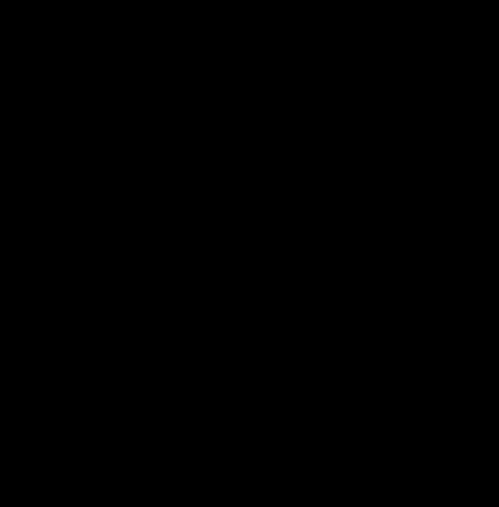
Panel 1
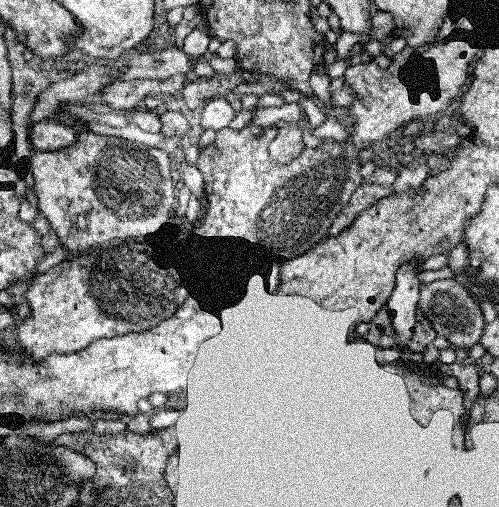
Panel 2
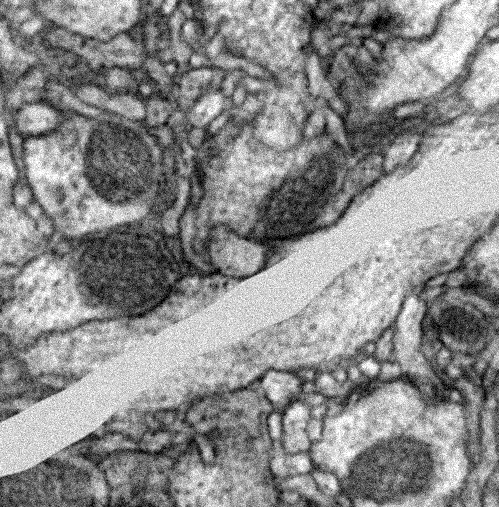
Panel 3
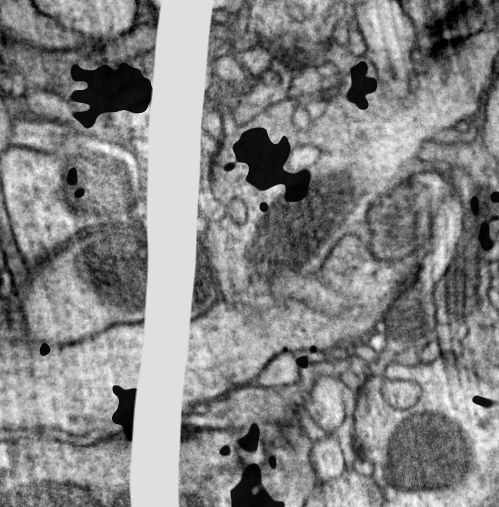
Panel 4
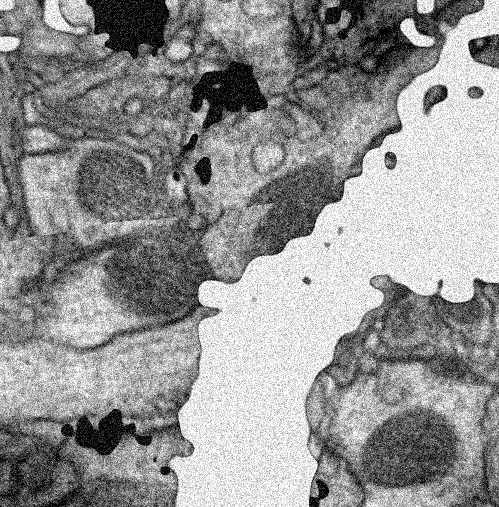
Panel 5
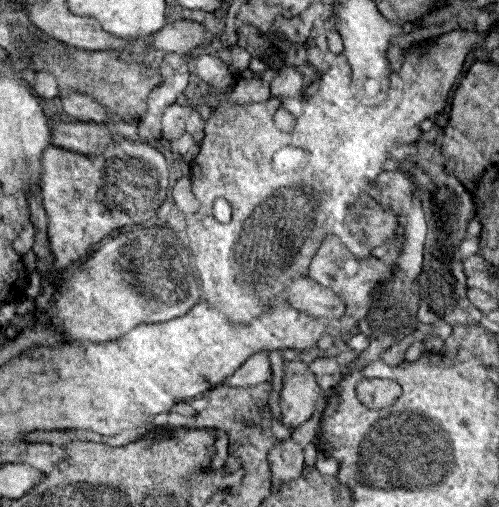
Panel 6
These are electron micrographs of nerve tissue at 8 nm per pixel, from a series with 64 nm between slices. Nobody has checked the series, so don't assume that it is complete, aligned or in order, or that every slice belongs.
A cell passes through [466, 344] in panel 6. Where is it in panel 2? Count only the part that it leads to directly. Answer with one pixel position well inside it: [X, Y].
[466, 373]

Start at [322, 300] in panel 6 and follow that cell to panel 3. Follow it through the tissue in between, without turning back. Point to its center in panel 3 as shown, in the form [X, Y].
[237, 257]

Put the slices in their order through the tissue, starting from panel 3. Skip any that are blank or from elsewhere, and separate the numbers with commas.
3, 2, 5, 4, 6

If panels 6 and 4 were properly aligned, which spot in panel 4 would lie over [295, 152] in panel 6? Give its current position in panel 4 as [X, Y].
[312, 152]

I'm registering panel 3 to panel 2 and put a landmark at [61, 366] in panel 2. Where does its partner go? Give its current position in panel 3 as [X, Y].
[50, 346]

